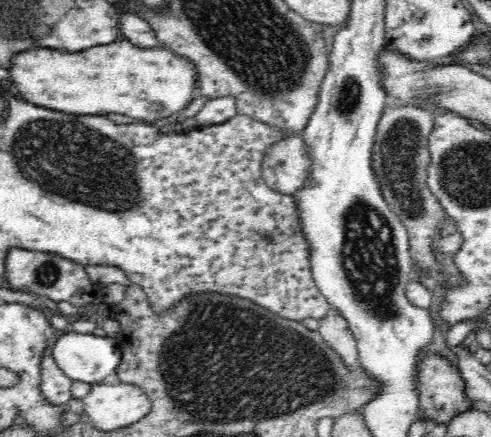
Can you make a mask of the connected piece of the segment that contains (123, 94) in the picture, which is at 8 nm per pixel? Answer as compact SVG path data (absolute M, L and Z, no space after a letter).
M120 37L116 42L70 53L66 51L37 48L22 51L12 57L9 68L11 82L18 89L22 101L48 110L71 115L97 115L108 112L124 114L140 122L157 123L171 114L182 111L200 96L197 85L197 70L191 58L176 54L163 44L154 48L140 48L128 39Z

